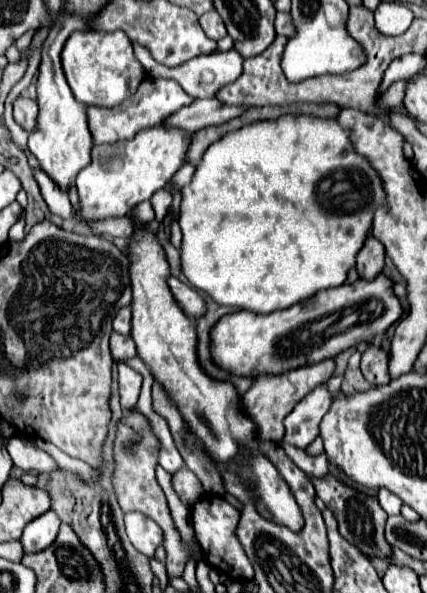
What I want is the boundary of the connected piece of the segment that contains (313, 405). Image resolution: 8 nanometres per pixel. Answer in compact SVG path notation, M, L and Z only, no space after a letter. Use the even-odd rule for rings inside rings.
M322 383L304 399L300 399L290 415L286 415L284 441L302 449L308 447L320 433L318 427L324 413L328 413L328 405L332 405L332 393L328 391L326 383Z

